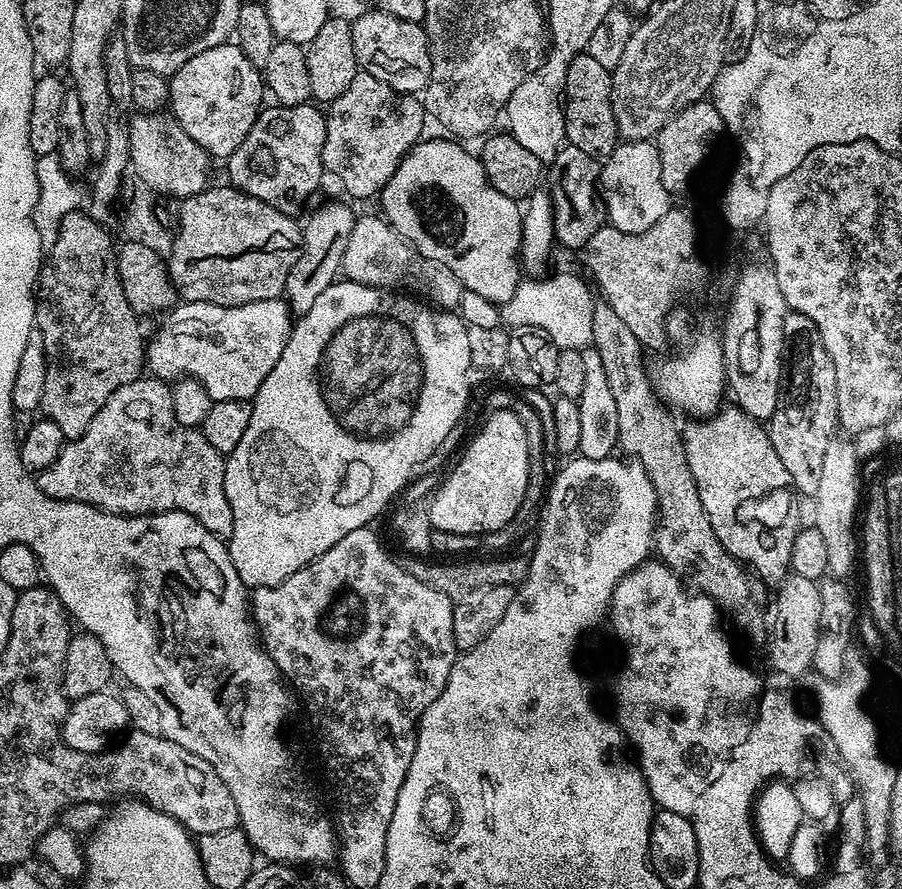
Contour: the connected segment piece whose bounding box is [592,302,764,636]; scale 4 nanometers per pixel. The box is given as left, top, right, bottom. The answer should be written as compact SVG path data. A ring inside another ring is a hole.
M606 302L597 303L594 310L592 344L602 358L610 391L614 393L614 403L618 409L619 451L642 465L654 486L658 509L655 555L689 589L695 590L699 595L709 596L725 613L732 612L733 622L746 635L762 635L764 616L760 613L759 606L752 601L752 588L744 574L745 565L733 558L724 549L722 542L718 542L714 526L710 526L710 518L706 518L706 510L702 510L702 498L698 498L698 486L686 462L681 425L676 425L677 417L656 392L650 368L648 372L644 365L645 349L640 339Z

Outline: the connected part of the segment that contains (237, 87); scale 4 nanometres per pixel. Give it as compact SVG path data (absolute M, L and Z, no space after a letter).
M225 42L210 50L202 50L202 54L194 54L190 62L183 64L177 72L172 73L168 80L168 103L171 115L180 123L182 130L208 152L209 157L227 158L242 146L242 138L250 134L254 122L260 116L266 101L266 85L262 79L261 69L256 68L242 54L240 45L235 42Z

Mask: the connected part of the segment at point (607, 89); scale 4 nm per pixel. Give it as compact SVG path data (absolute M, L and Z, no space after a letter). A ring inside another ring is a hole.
M588 55L576 56L570 62L570 68L566 70L564 91L566 140L571 147L582 150L582 154L606 158L616 149L621 139L612 105L612 74L609 65L604 65L596 56Z

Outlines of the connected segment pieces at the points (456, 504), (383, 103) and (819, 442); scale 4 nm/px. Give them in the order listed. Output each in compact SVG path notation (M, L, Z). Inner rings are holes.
M497 408L489 411L487 415L480 433L477 436L475 433L464 445L458 459L447 469L446 475L431 493L428 504L430 522L433 528L446 530L446 534L484 536L488 532L502 530L502 526L506 526L506 522L514 518L528 493L528 471L532 468L532 460L528 457L530 429L522 426L522 422L518 422L518 414L514 414L509 408Z
M357 71L349 89L332 101L325 113L326 141L320 155L325 171L338 178L352 197L377 197L401 157L423 137L427 118L424 103L417 95L398 92L373 75Z
M789 310L786 314L784 350L786 371L780 390L780 404L771 420L767 421L766 431L774 450L778 450L778 458L782 458L782 466L786 466L790 474L793 489L801 497L812 498L821 481L826 448L838 432L834 362L830 360L814 322L801 312Z

